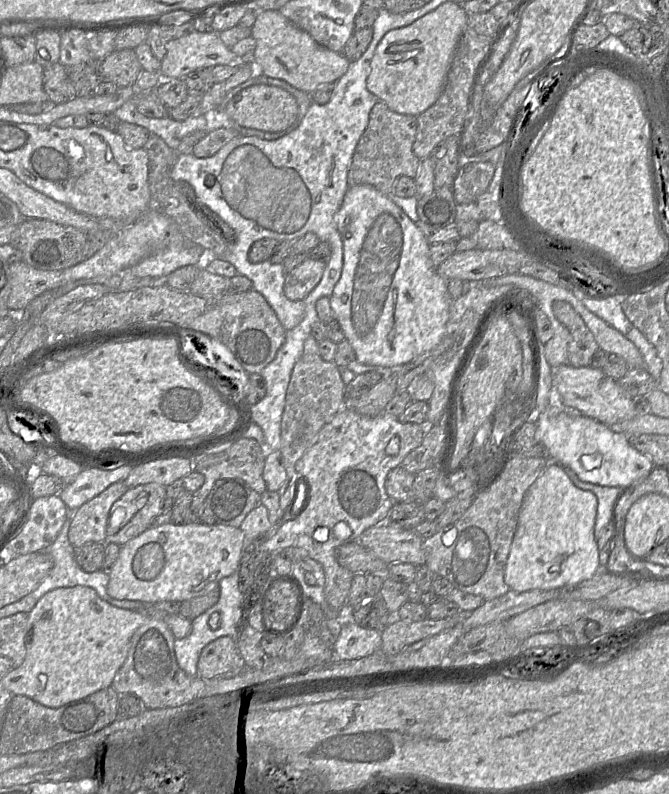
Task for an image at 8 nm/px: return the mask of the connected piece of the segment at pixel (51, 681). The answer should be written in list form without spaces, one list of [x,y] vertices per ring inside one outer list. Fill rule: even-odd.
[[[87,586],[61,587],[44,594],[28,613],[26,633],[26,656],[23,663],[10,670],[2,679],[2,687],[13,695],[23,695],[50,708],[58,708],[68,703],[83,699],[101,689],[110,687],[113,679],[124,664],[130,647],[130,641],[137,629],[147,622],[147,616],[141,612],[118,608],[103,600],[97,592]]]

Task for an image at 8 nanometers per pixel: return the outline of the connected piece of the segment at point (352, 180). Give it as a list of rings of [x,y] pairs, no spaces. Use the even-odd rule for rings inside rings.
[[[377,101],[369,114],[367,128],[354,151],[347,174],[348,188],[370,185],[384,195],[390,195],[400,176],[415,179],[420,160],[413,152],[417,132],[417,117],[393,112],[382,101]]]

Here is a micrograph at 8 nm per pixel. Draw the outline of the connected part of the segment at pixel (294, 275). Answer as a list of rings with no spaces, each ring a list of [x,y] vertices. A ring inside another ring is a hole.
[[[307,259],[285,275],[284,293],[293,301],[304,300],[321,280],[326,264]]]

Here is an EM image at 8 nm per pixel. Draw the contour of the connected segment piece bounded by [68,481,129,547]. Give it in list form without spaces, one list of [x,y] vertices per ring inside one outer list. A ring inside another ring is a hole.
[[[124,481],[116,482],[81,507],[70,512],[68,537],[73,547],[81,547],[93,542],[106,543],[110,510],[128,489]]]

